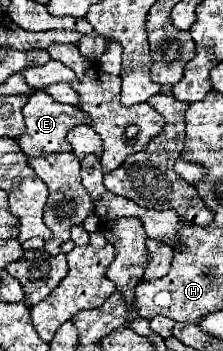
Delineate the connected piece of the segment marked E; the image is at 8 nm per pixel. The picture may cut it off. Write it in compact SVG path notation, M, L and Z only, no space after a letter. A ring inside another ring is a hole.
M36 91L28 103L24 105L22 109L24 113L24 123L26 123L26 133L18 139L18 145L22 147L22 151L30 157L42 157L42 155L48 155L48 153L66 153L71 152L72 147L68 141L66 141L66 135L72 127L76 125L84 125L88 123L88 113L80 111L78 107L72 107L72 105L62 105L62 103L56 103L52 101L52 97L48 97L46 93L42 91Z

